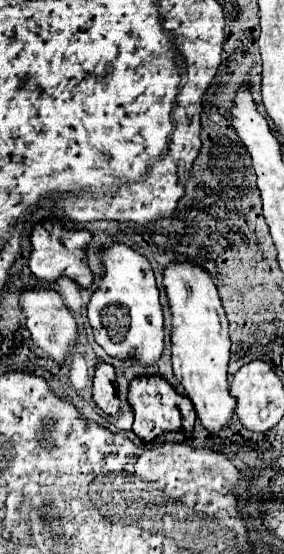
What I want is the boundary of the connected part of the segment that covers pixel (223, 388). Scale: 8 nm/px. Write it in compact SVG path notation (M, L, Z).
M171 262L163 270L163 286L171 308L171 360L175 378L185 388L185 394L195 406L197 418L211 434L219 434L233 416L235 398L229 394L227 362L229 362L229 332L227 318L217 296L217 288L209 272L191 262Z

